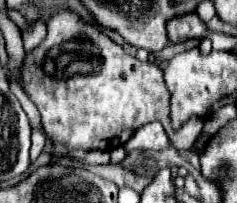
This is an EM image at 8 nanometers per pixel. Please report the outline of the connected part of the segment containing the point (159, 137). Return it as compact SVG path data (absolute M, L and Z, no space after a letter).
M153 121L143 125L133 133L133 137L123 145L127 151L161 151L167 147L167 135L161 123Z

